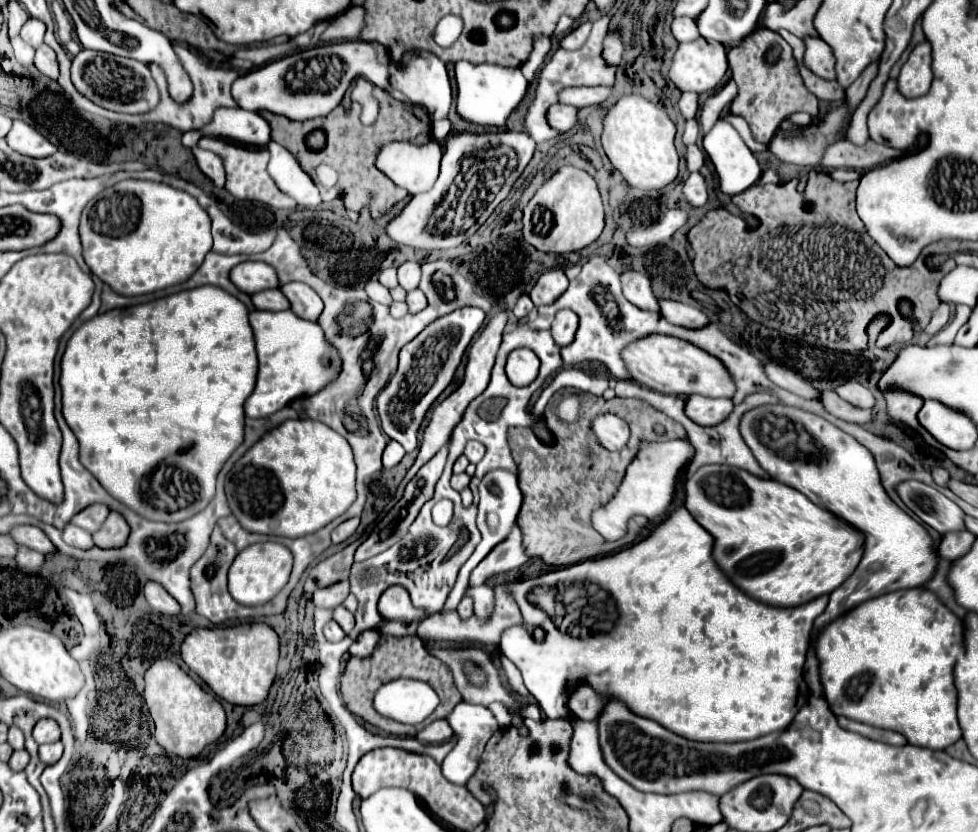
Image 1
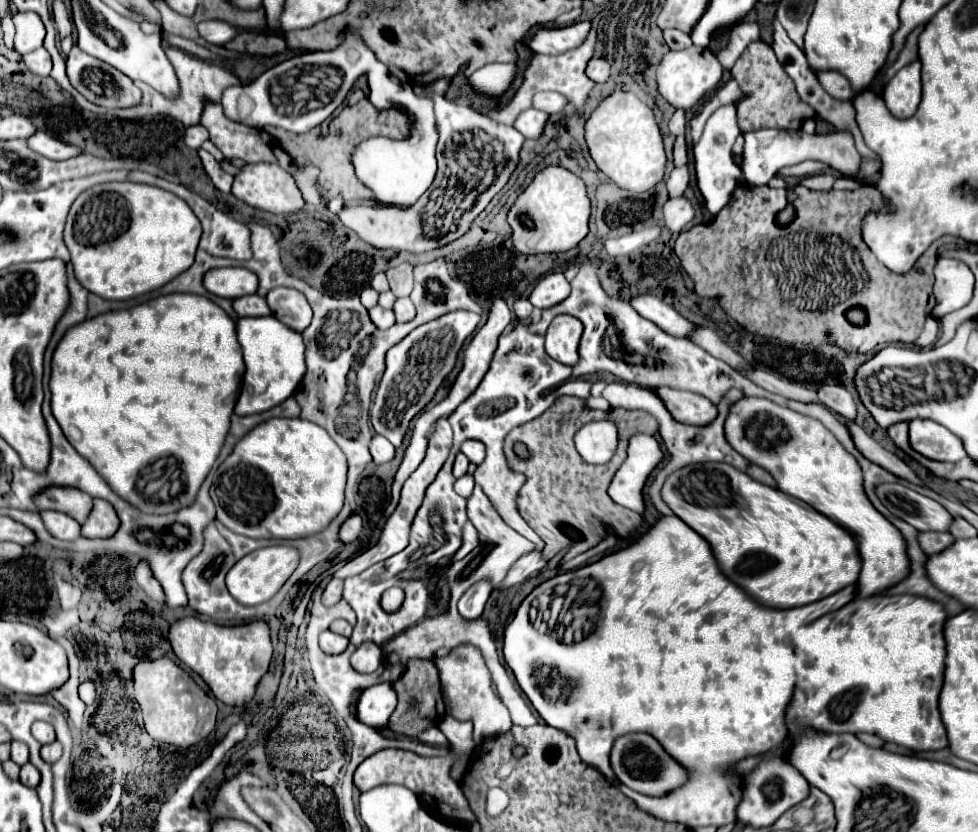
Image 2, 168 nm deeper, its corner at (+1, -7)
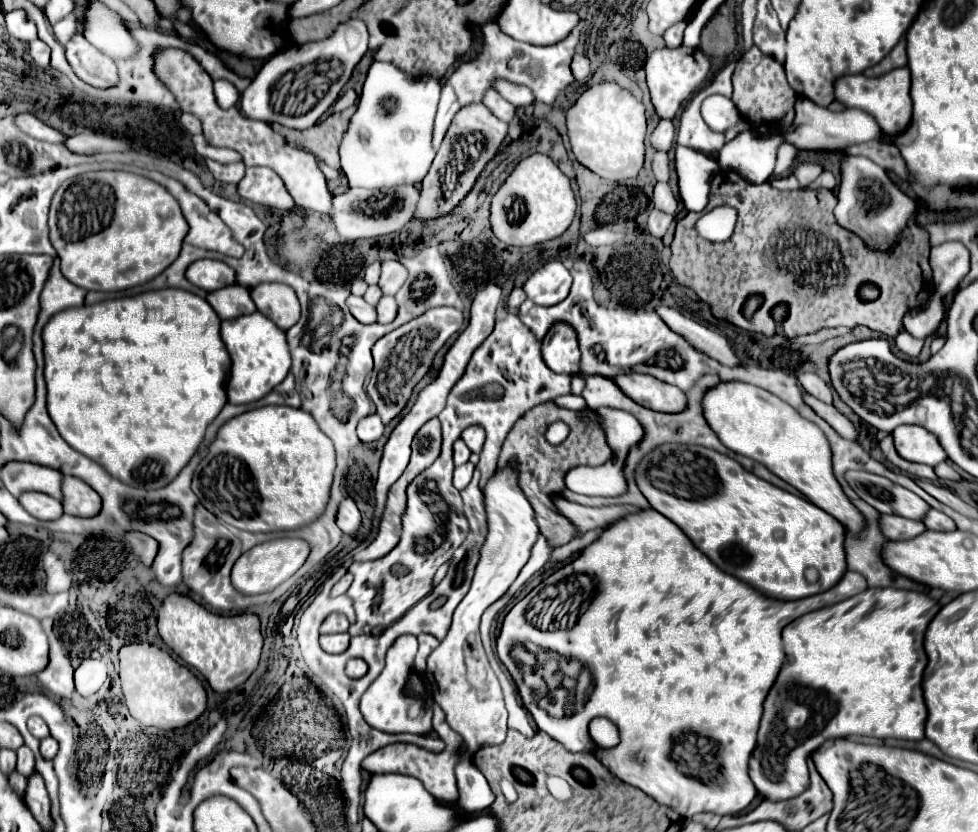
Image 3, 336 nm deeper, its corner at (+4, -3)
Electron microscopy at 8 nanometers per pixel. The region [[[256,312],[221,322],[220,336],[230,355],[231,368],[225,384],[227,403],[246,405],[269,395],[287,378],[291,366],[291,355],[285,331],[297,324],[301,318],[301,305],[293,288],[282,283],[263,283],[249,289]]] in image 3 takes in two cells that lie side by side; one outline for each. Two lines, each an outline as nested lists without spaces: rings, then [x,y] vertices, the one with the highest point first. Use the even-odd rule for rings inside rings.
[[[263,283],[249,289],[257,312],[287,331],[301,318],[301,305],[293,288],[282,283]]]
[[[261,312],[221,322],[220,336],[230,355],[231,368],[225,384],[227,403],[246,405],[269,395],[287,378],[291,355],[285,331]]]

